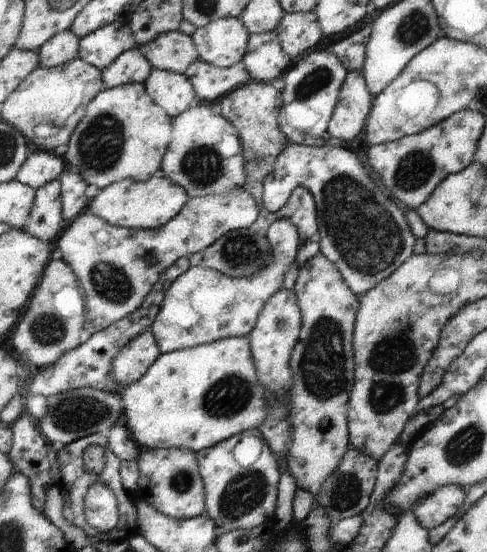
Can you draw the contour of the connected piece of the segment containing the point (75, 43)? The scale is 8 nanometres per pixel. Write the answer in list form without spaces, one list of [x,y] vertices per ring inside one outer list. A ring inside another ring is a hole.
[[[70,29],[55,34],[39,49],[40,67],[57,67],[79,58],[80,39]]]

